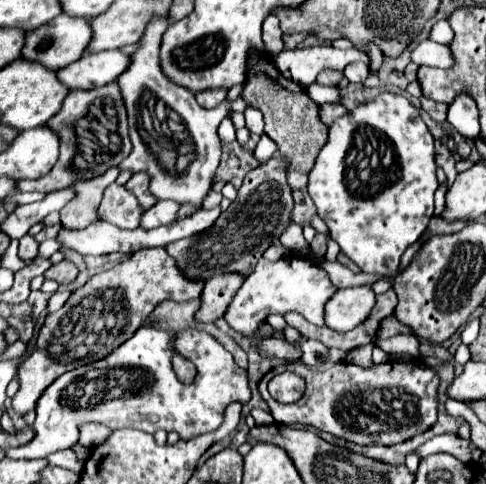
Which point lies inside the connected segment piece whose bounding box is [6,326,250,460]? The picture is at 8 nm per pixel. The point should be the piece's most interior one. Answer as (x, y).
(135, 387)

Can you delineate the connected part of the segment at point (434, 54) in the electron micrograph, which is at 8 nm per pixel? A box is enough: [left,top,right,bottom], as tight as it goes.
[412,40,454,68]

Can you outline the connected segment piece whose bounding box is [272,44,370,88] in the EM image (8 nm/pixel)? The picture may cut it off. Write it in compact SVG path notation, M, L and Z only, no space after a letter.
M328 44L302 48L302 50L284 50L272 58L274 66L280 72L290 72L292 80L298 82L302 88L308 88L316 76L326 70L344 70L350 62L362 60L364 64L370 64L370 58L364 52L358 50L336 50Z

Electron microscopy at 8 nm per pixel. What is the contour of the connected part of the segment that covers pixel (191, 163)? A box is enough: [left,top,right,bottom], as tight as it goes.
[118,20,248,206]

